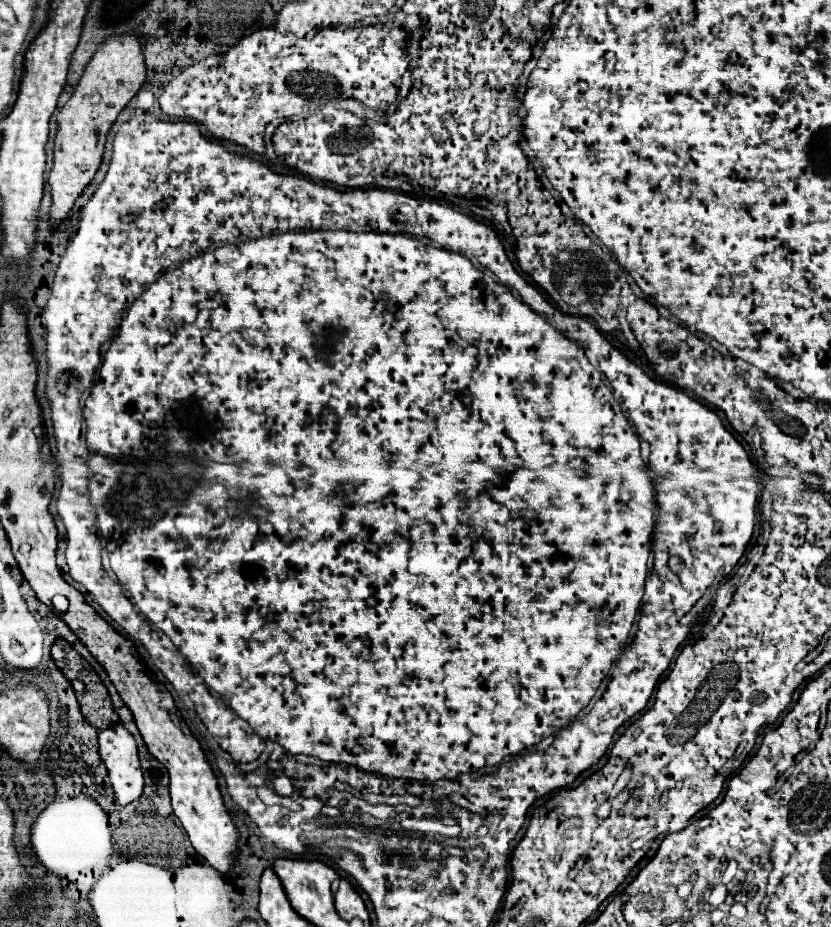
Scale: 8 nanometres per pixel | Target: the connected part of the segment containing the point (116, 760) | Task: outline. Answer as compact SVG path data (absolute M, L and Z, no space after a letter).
M121 724L99 732L99 752L109 772L115 798L121 806L135 802L143 794L143 772L139 764L137 744L129 730Z

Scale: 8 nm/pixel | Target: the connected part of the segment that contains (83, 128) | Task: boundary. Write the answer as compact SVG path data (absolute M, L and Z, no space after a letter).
M113 36L99 46L89 66L85 68L79 86L75 88L71 100L57 114L57 136L55 136L55 162L49 172L47 184L51 188L51 210L49 224L57 230L67 218L75 200L95 178L105 152L107 132L117 120L119 112L137 94L145 82L145 62L141 48L143 40L135 36Z

